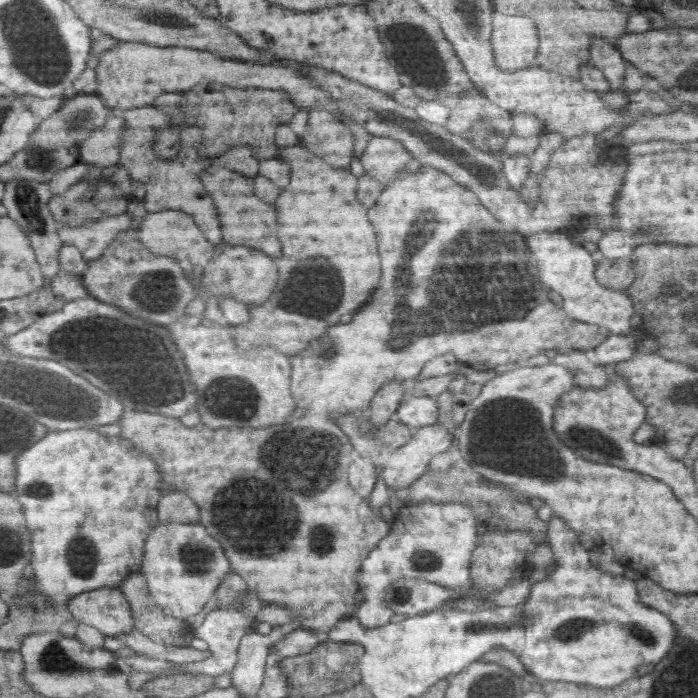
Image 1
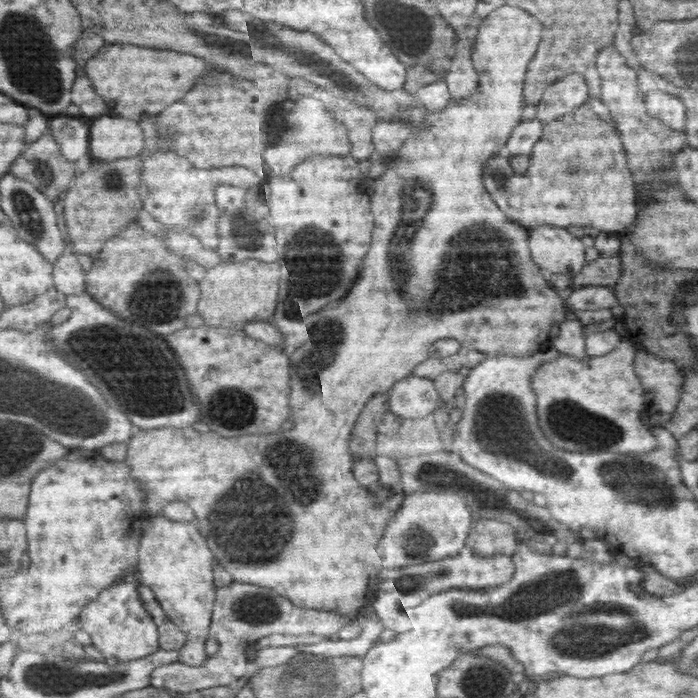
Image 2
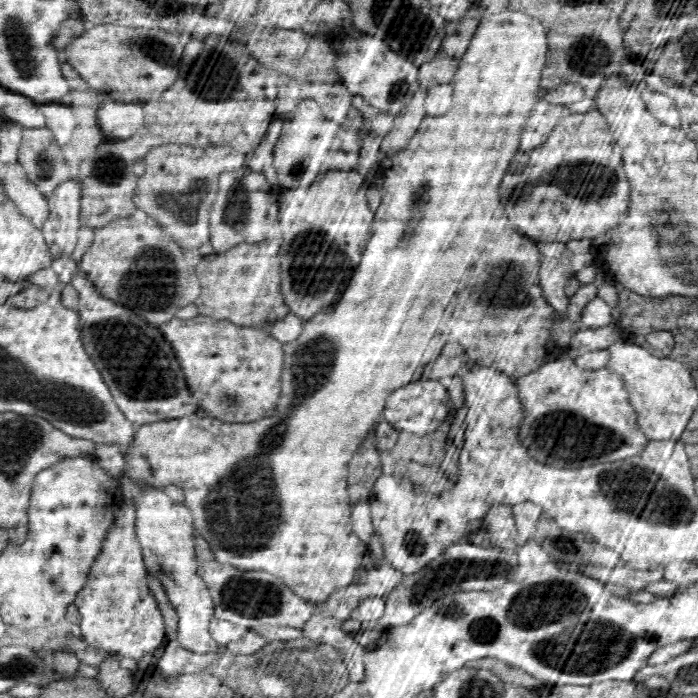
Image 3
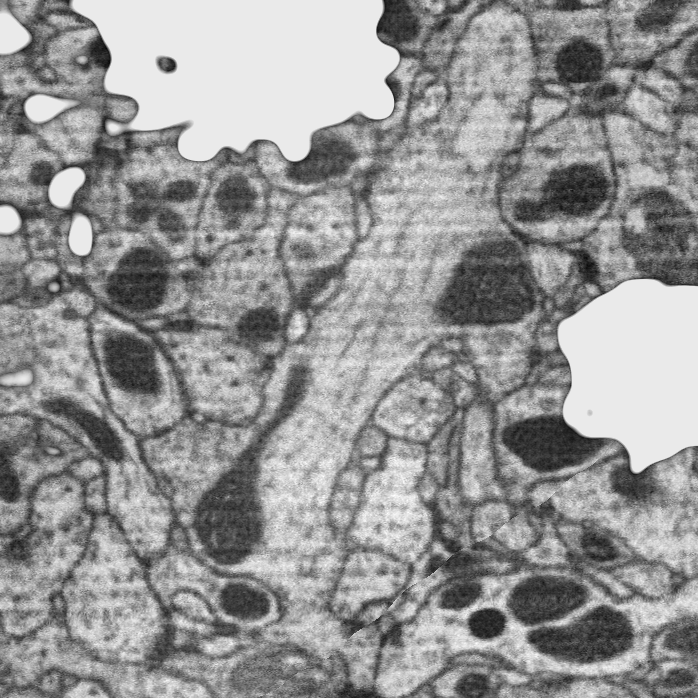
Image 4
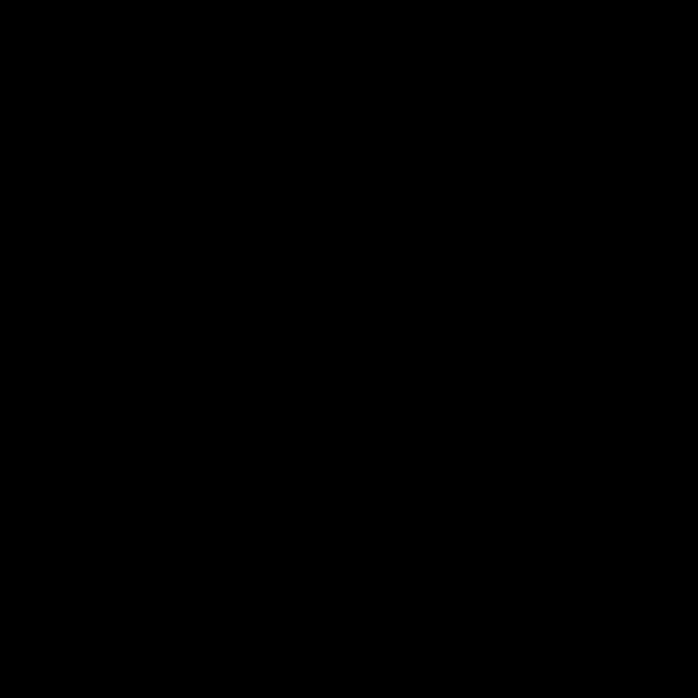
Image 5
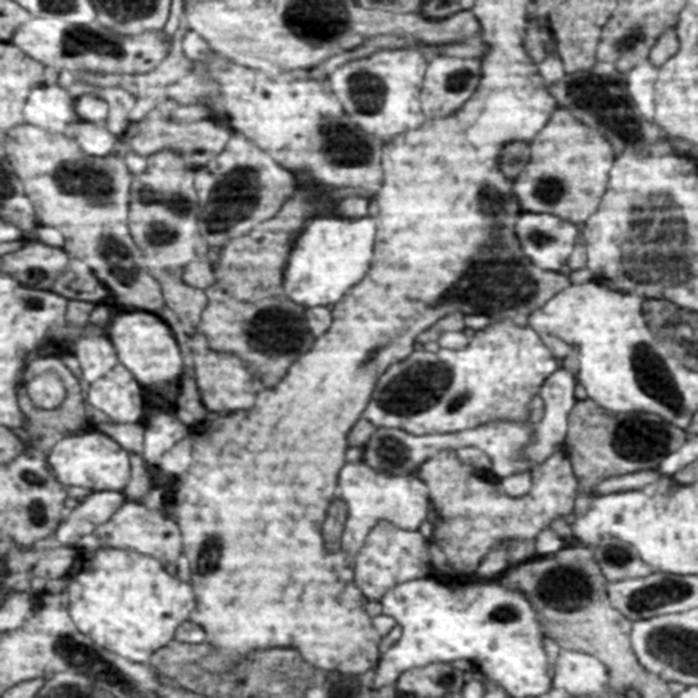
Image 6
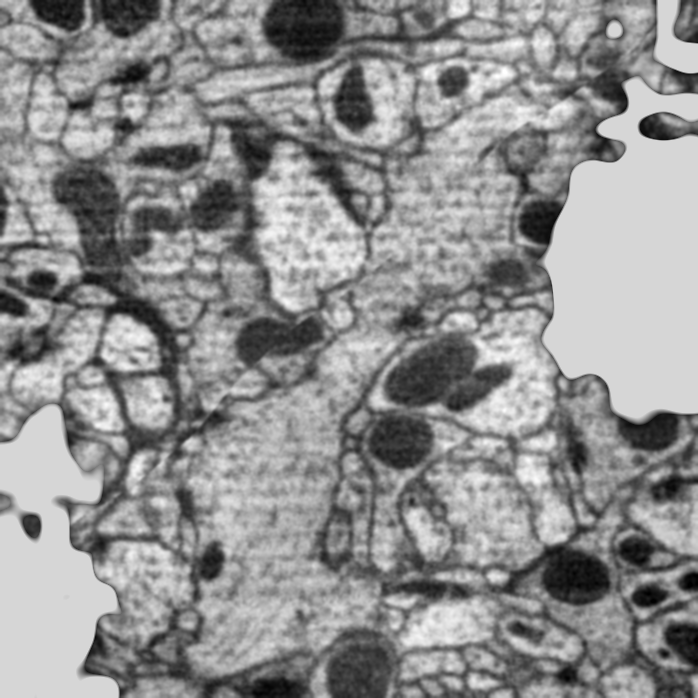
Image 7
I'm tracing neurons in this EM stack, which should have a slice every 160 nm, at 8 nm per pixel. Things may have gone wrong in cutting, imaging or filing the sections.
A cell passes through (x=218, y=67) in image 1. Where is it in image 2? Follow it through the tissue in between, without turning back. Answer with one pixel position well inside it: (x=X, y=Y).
(x=137, y=83)

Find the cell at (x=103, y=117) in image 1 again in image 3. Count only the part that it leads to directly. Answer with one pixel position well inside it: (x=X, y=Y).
(x=41, y=159)

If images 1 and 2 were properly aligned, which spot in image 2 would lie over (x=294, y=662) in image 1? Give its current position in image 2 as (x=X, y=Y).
(x=297, y=673)

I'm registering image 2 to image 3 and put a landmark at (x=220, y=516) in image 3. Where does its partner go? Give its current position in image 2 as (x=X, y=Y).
(x=223, y=527)

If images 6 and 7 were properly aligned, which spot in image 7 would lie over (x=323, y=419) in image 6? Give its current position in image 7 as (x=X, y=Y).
(x=333, y=411)

